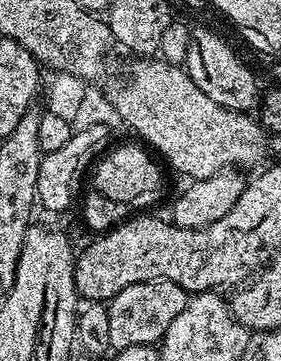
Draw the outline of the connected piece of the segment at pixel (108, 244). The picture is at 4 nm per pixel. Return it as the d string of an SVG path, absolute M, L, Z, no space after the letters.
M230 210L206 226L190 229L177 226L170 220L161 222L158 218L131 216L114 229L93 237L96 239L79 251L74 270L78 295L84 300L109 300L132 284L157 278L168 280L187 292L213 291L222 288L220 286L237 287L264 262L263 258L254 258L242 246L246 220L248 216L238 216Z

